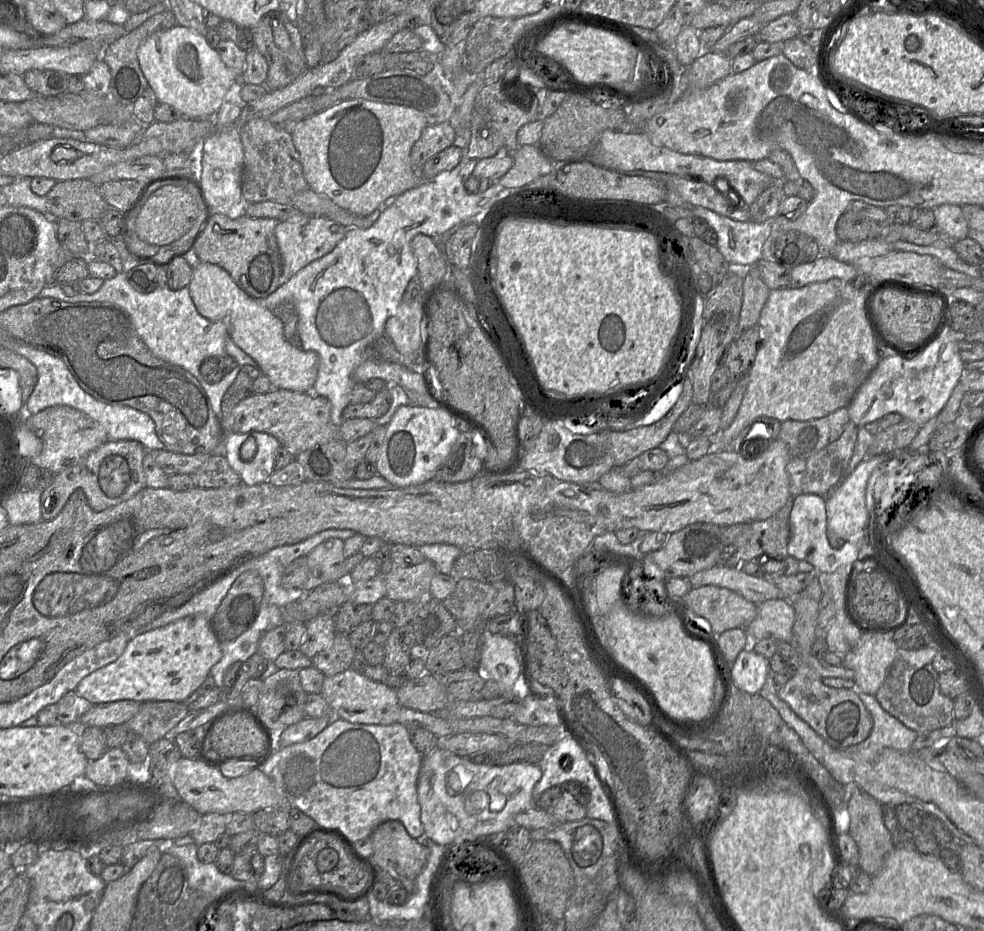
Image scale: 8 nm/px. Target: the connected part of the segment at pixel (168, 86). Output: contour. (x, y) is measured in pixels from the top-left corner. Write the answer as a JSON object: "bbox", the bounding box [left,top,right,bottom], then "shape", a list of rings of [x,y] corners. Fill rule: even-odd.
{"bbox":[139,25,240,119],"shape":[[[180,25],[148,36],[139,46],[140,68],[158,102],[173,107],[180,117],[212,119],[222,106],[230,87],[240,80],[221,60],[205,37]]]}

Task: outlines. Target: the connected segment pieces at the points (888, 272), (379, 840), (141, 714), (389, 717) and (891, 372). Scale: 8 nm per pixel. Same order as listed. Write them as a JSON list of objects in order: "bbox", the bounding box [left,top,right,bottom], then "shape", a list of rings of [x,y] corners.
[{"bbox":[853,251,945,287],"shape":[[[891,251],[885,256],[862,258],[853,265],[859,273],[875,279],[876,284],[899,283],[941,287],[941,269],[945,268],[930,255]]]},{"bbox":[370,820,429,880],"shape":[[[388,820],[370,835],[374,863],[396,878],[415,880],[429,858],[429,850],[412,838],[400,821]]]},{"bbox":[126,701,188,745],"shape":[[[149,701],[141,704],[126,727],[151,745],[169,736],[169,732],[187,715],[188,709],[183,702]]]},{"bbox":[320,668,401,725],"shape":[[[353,668],[333,676],[325,677],[320,694],[328,703],[333,717],[350,723],[390,725],[396,723],[401,707],[396,690],[386,683],[374,681]]]},{"bbox":[847,326,964,427],"shape":[[[948,326],[923,353],[912,359],[896,354],[880,357],[877,366],[847,406],[850,421],[858,427],[864,427],[889,413],[897,412],[903,419],[923,425],[936,417],[946,405],[964,372],[964,362],[958,352],[958,342],[962,339],[962,333]]]}]

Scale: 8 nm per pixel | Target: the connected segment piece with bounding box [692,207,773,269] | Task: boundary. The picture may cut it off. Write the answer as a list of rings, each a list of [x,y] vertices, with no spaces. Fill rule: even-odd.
[[[693,207],[692,215],[702,218],[714,230],[717,249],[734,269],[751,268],[764,259],[764,244],[773,233],[772,222],[740,222],[703,207]]]

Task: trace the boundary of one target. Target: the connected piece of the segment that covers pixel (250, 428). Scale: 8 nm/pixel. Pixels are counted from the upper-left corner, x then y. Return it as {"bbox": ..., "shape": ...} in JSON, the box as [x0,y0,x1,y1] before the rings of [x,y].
{"bbox":[233,389,339,454],"shape":[[[272,389],[262,394],[251,394],[233,409],[233,432],[263,432],[276,437],[281,446],[293,454],[316,445],[339,440],[339,427],[331,420],[331,402],[313,392]]]}

